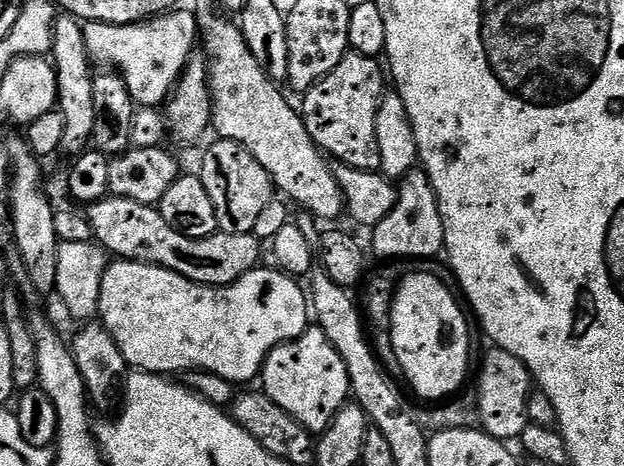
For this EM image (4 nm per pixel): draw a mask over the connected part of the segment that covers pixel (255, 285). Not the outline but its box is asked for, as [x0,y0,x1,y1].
[98,261,312,385]

